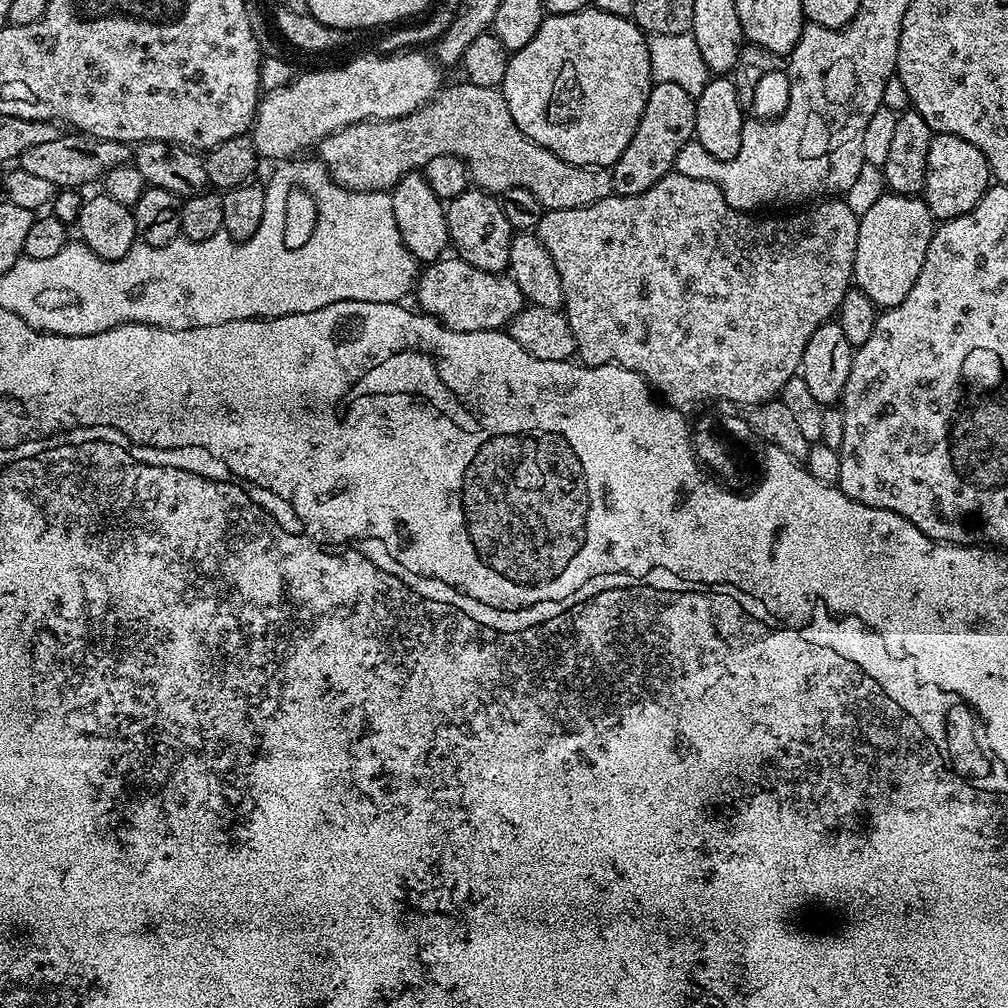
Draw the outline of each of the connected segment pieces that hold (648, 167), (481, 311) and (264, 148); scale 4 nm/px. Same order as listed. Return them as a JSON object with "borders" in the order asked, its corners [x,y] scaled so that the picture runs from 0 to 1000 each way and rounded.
{"borders":[[[[651,81],[643,90],[637,117],[629,129],[629,137],[606,164],[607,188],[612,194],[637,192],[671,166],[673,151],[690,133],[690,96],[681,93],[669,81]]],[[[451,252],[428,259],[422,266],[425,267],[416,271],[411,283],[416,309],[451,329],[491,329],[499,326],[522,305],[518,288],[514,288],[503,272],[474,268],[474,264],[466,264],[466,260]]],[[[401,50],[396,54],[372,54],[373,56],[361,56],[358,60],[349,60],[346,63],[341,63],[338,67],[325,67],[322,71],[306,71],[303,75],[295,74],[290,82],[285,83],[280,89],[267,91],[258,100],[258,105],[254,109],[254,117],[248,128],[248,142],[259,156],[262,155],[269,161],[281,161],[287,157],[294,157],[299,154],[301,147],[316,144],[317,140],[322,139],[327,133],[339,129],[348,123],[354,123],[360,119],[394,119],[400,115],[406,115],[409,111],[414,111],[416,107],[421,106],[438,86],[437,80],[438,64],[434,63],[428,55],[420,56],[417,50]]]]}

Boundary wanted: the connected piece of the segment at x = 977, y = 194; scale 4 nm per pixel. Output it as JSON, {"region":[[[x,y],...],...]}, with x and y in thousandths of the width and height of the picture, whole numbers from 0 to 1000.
{"region":[[[946,133],[926,134],[921,154],[921,168],[915,197],[921,203],[926,219],[945,218],[961,210],[976,195],[982,186],[982,172],[978,157],[970,145],[962,145]]]}

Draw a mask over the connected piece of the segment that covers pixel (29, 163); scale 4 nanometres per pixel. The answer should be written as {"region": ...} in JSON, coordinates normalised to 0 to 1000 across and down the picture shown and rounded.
{"region":[[[61,133],[54,141],[42,141],[38,145],[26,149],[18,160],[18,166],[26,169],[26,173],[34,173],[50,181],[58,188],[65,187],[82,188],[82,183],[102,180],[106,171],[117,165],[128,162],[132,158],[133,147],[130,143],[98,139],[82,133]]]}

